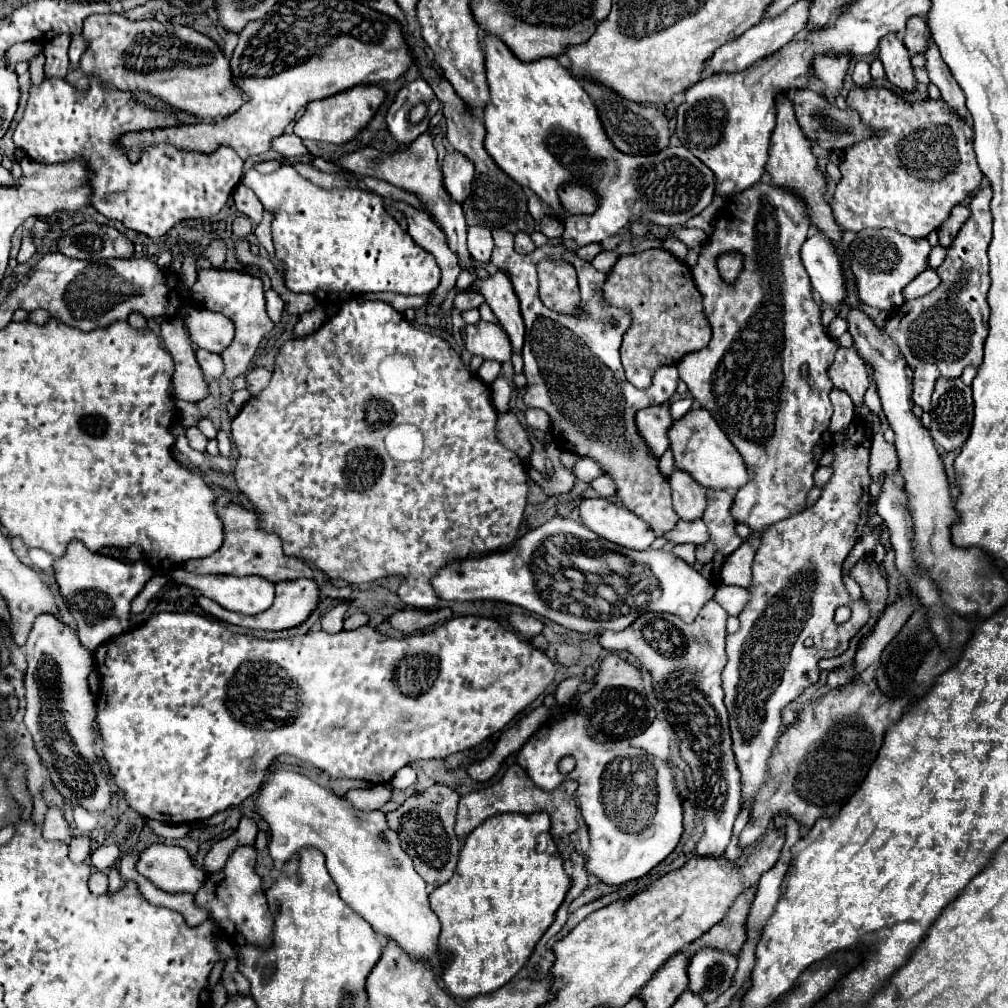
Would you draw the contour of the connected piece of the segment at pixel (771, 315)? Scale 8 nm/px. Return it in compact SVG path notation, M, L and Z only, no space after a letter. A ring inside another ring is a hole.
M756 183L752 189L732 197L728 205L718 211L708 245L700 249L698 261L692 267L692 277L702 295L704 315L712 325L712 339L708 347L688 353L676 367L688 391L702 409L712 413L746 461L750 481L736 493L732 515L738 523L750 525L756 535L762 535L764 527L804 509L806 495L814 487L812 475L818 467L812 459L812 449L820 443L832 417L828 395L834 385L828 381L828 367L834 361L838 345L822 327L822 309L812 299L808 273L804 273L800 261L800 247L806 241L808 229L804 203L796 195L770 183ZM724 253L740 253L744 257L742 273L734 285L722 281L716 267L718 257ZM802 365L808 367L808 377L800 375Z

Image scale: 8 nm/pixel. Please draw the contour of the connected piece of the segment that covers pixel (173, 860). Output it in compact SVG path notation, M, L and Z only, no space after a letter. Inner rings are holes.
M154 843L144 849L136 869L158 889L168 893L196 893L206 879L206 873L194 867L186 849L162 843Z

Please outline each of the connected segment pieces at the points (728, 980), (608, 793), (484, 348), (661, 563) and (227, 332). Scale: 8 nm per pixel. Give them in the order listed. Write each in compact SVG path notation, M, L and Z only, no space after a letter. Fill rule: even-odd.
M700 949L688 965L688 987L704 1001L716 1001L732 987L736 967L738 959L734 955L716 949Z
M560 711L554 715L542 729L538 729L528 743L518 753L518 763L526 769L536 785L544 791L554 791L566 780L578 781L578 803L584 815L584 821L590 829L590 849L586 853L586 871L598 877L606 885L622 885L632 879L646 875L660 861L664 861L680 841L682 835L682 803L678 789L674 785L672 769L668 761L660 761L654 755L648 755L642 749L630 747L628 743L614 743L612 747L596 743L584 729L584 715L576 711ZM564 755L572 755L576 759L576 769L568 775L558 771L558 761Z
M480 321L476 325L464 325L460 333L464 339L464 347L472 355L480 355L484 359L494 359L500 363L510 361L512 345L504 329L500 329L498 325Z
M646 549L646 551L634 551L634 559L636 559L636 563L648 565L650 571L652 571L652 575L658 579L658 587L652 591L648 605L644 607L648 611L672 613L672 615L678 615L682 621L692 623L696 619L698 611L702 609L702 605L706 601L710 601L712 595L714 595L714 591L716 591L716 587L708 579L704 579L698 571L694 571L694 567L690 567L682 559L674 557L672 553Z
M190 309L184 315L186 329L196 347L206 351L224 351L234 339L234 325L226 315L208 309Z

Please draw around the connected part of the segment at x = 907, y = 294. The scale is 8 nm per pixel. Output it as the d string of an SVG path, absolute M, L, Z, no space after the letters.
M926 269L924 273L920 273L912 283L908 283L904 287L904 301L912 301L916 297L922 297L926 293L930 293L932 289L936 289L940 283L938 273L932 269Z

